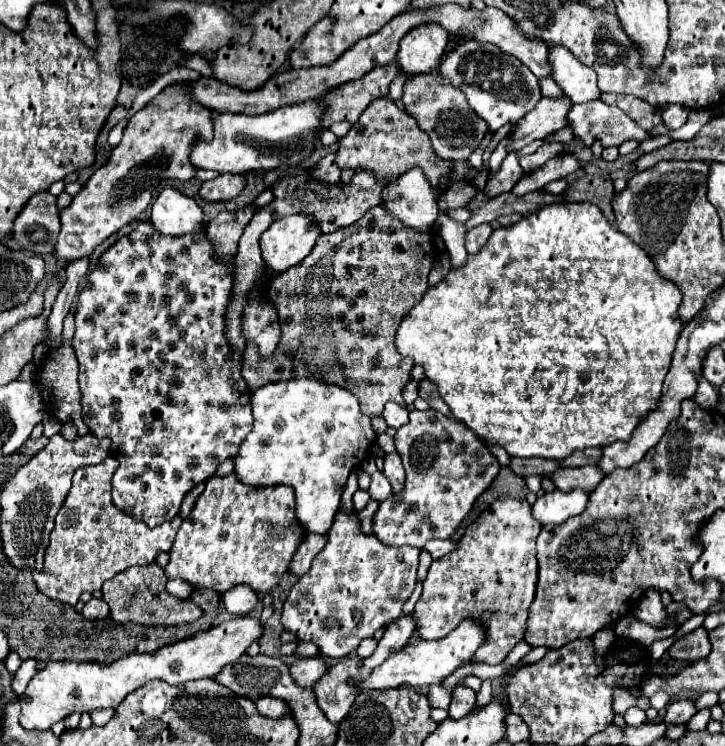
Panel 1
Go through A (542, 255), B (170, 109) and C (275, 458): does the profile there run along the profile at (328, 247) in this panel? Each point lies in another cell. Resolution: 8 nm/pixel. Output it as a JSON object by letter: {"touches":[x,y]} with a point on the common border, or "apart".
{"A":{"touches":[399,325]},"B":"apart","C":{"touches":[322,382]}}

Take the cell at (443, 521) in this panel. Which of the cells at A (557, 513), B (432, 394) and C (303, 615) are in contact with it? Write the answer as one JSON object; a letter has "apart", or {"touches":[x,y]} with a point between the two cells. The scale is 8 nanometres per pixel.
{"A":"apart","B":{"touches":[440,412]},"C":{"touches":[395,545]}}

